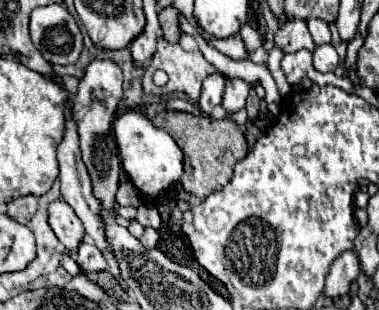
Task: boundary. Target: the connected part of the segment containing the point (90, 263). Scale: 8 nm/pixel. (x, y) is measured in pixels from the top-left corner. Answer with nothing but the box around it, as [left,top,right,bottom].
[77,243,107,273]

